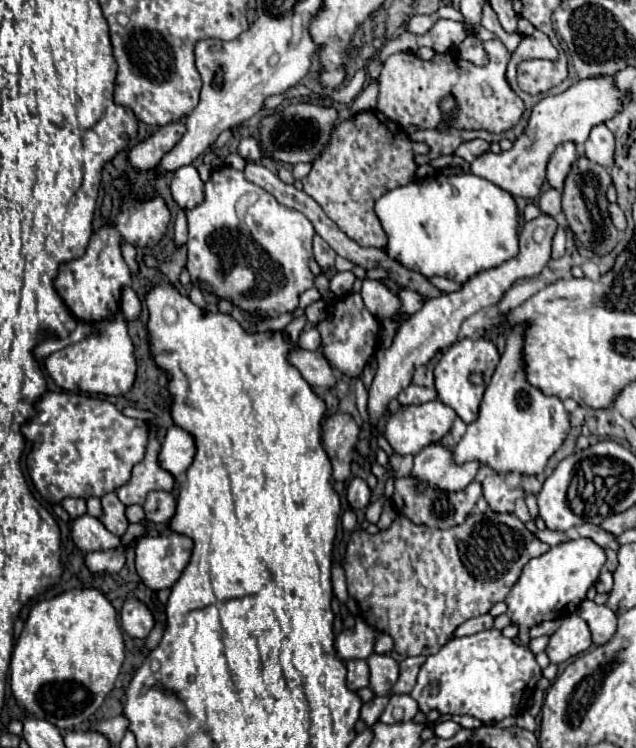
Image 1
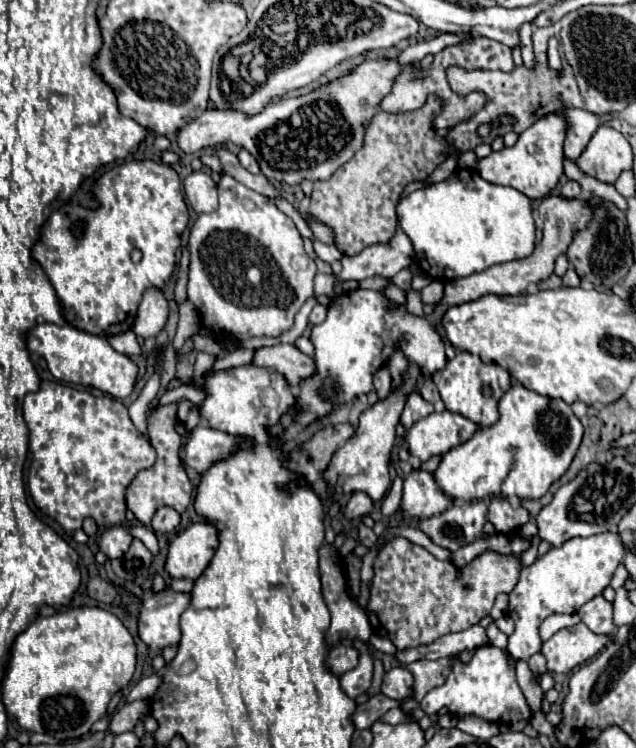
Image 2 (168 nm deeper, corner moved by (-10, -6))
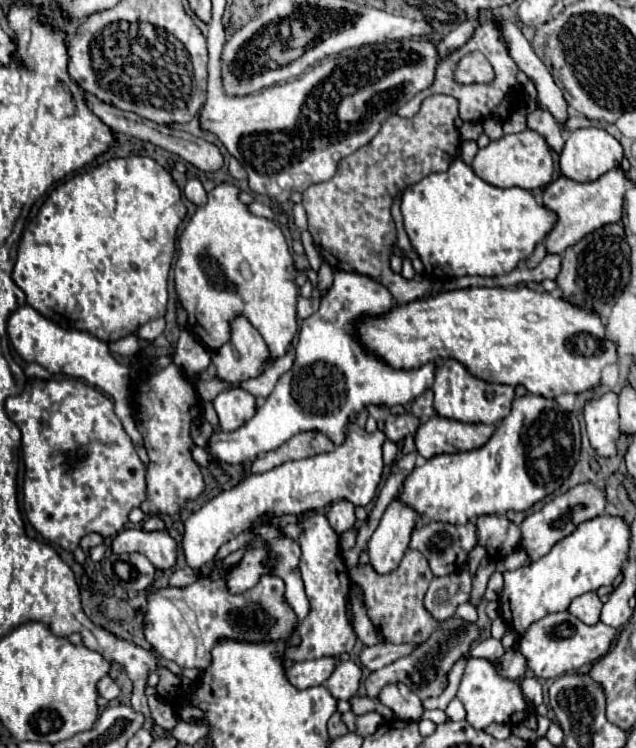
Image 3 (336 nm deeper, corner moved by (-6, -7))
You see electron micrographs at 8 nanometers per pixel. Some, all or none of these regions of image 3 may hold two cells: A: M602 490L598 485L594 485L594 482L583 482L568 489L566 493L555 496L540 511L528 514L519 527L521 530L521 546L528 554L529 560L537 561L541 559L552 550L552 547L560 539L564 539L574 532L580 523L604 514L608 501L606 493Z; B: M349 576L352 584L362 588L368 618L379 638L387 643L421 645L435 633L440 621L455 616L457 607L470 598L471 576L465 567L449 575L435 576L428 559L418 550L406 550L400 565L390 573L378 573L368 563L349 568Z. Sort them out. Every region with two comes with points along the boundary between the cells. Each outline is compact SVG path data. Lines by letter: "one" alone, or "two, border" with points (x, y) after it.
A: one
B: two, border (434, 575), (425, 591), (423, 606), (439, 621)

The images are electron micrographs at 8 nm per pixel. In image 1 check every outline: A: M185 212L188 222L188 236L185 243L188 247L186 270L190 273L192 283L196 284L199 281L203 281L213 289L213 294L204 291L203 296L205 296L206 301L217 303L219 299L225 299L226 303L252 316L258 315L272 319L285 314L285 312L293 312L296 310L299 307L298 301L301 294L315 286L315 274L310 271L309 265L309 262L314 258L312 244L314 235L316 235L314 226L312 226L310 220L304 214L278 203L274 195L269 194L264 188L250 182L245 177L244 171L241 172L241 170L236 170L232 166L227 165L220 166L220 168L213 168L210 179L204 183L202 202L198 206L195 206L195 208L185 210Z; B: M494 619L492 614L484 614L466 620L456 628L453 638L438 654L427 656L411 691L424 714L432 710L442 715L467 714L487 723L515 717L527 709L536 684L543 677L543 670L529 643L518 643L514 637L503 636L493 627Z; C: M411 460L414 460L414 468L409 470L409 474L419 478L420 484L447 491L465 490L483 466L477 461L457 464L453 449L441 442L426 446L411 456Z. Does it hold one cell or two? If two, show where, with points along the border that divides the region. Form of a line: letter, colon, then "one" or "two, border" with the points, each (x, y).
A: one
B: two, border (492, 627), (476, 633), (453, 637)
C: one

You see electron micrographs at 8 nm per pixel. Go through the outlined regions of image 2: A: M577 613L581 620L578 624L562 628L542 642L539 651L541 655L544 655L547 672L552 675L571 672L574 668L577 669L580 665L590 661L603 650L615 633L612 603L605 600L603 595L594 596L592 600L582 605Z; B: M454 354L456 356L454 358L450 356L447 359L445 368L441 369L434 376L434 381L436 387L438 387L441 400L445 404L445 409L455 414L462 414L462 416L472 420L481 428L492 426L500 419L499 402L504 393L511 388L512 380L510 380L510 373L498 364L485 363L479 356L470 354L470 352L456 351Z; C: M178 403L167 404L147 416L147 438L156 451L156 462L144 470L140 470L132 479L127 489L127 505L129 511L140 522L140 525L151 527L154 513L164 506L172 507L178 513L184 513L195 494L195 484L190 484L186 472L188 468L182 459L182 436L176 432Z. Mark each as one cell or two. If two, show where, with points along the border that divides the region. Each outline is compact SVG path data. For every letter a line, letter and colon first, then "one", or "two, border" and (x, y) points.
A: two, border (580, 621), (585, 623), (594, 632), (604, 633), (610, 637)
B: one
C: one

